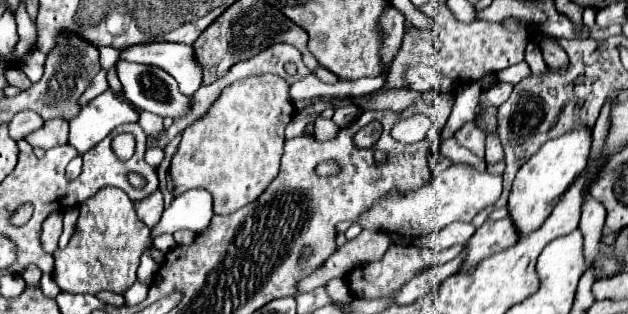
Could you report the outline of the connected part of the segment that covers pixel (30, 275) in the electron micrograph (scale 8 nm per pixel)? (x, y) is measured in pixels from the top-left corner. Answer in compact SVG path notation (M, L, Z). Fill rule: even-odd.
M34 265L28 266L27 270L21 274L21 277L25 280L28 285L40 286L40 279L42 272Z

